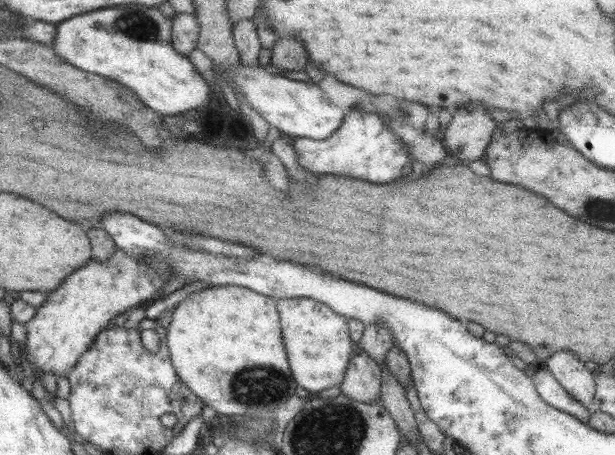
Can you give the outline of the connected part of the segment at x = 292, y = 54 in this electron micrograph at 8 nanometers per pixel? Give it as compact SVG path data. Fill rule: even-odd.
M278 38L270 50L269 64L279 72L304 70L307 64L307 51L296 38Z

